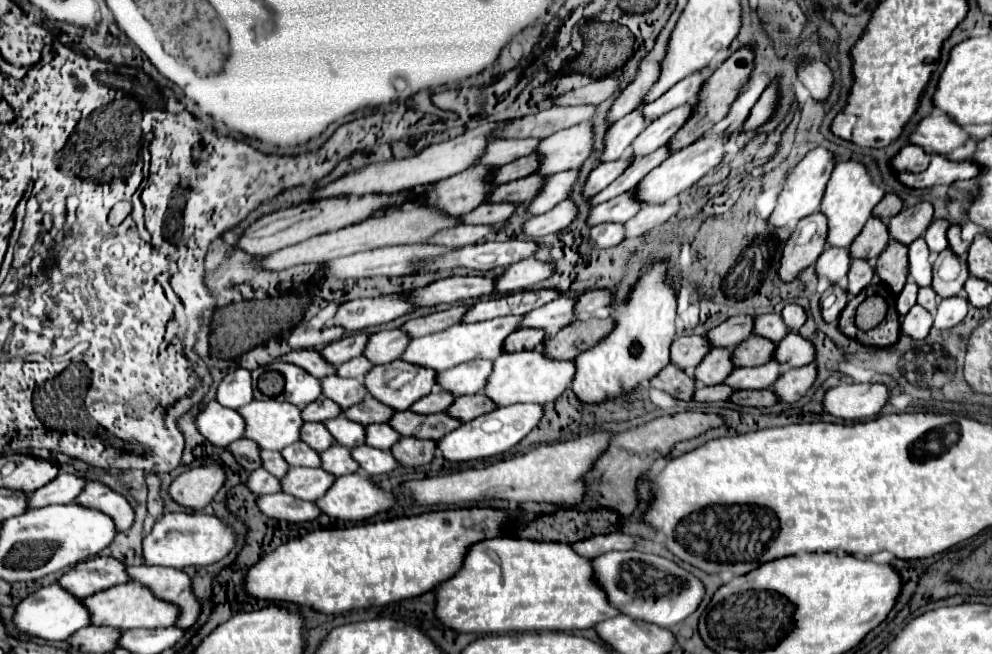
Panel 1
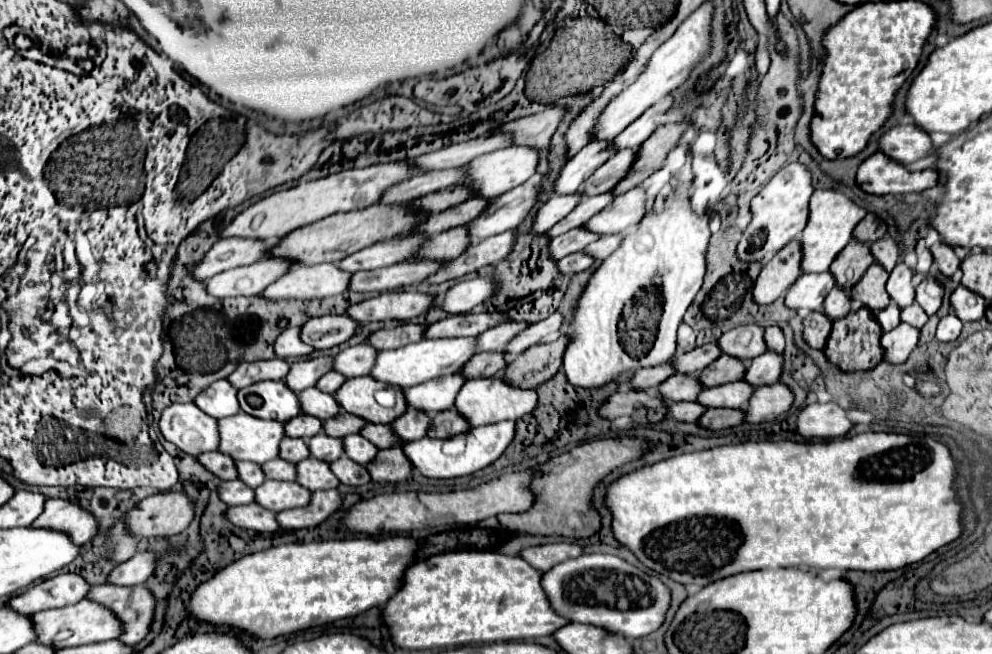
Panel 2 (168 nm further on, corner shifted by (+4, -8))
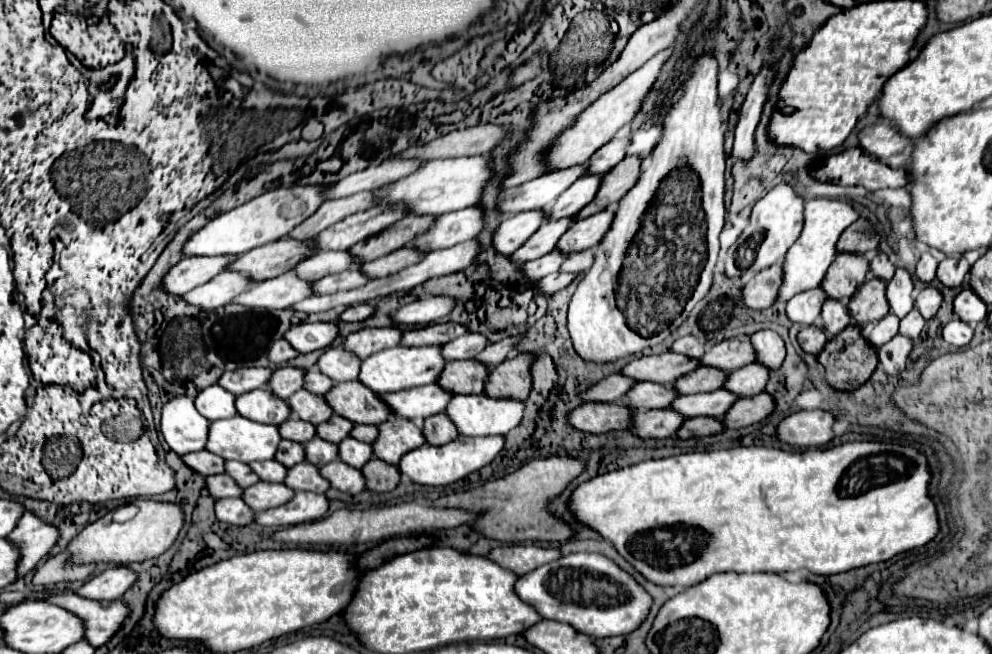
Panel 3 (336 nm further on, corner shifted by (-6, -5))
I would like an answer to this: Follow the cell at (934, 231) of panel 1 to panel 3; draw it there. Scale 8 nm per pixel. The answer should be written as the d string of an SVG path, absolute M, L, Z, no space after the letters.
M924 251L916 265L916 277L924 283L930 283L936 277L936 267L938 267L938 261L928 251Z

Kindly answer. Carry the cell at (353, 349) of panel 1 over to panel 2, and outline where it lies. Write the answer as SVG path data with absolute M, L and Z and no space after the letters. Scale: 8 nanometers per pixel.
M320 356L320 358L312 358L312 360L292 362L290 370L284 378L284 384L292 392L302 392L302 390L314 386L316 380L324 372L330 372L330 368L332 368L332 356Z

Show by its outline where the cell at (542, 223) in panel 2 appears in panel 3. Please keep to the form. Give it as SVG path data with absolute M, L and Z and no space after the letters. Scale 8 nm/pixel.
M536 209L536 211L522 211L506 221L500 223L496 235L494 235L494 247L498 253L514 253L518 245L524 245L530 235L538 231L540 225L546 223L546 211Z

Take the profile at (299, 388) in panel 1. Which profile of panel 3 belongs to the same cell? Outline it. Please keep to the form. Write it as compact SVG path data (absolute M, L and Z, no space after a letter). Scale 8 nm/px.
M254 389L236 397L236 409L242 417L248 417L258 423L280 425L290 417L288 401L274 397L274 393L270 393L268 389Z

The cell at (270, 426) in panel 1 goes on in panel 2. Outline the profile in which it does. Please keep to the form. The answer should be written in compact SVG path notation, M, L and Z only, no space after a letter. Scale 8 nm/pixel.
M238 412L236 416L218 420L218 432L220 432L220 444L218 444L220 454L226 454L236 462L250 460L256 464L264 464L278 456L278 444L284 438L284 424L276 420L260 420L254 416L246 416L244 412Z

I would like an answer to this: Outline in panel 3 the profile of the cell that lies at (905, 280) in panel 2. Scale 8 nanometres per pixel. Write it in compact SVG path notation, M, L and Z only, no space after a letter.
M898 267L896 275L888 281L886 297L888 297L888 303L890 303L890 311L894 311L900 319L914 309L912 291L914 291L912 275L904 267Z

